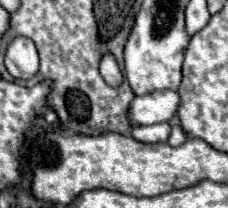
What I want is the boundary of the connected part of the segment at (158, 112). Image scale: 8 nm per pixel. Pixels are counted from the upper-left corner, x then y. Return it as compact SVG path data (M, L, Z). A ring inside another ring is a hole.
M153 91L131 103L131 125L153 125L177 115L181 97L177 91Z

